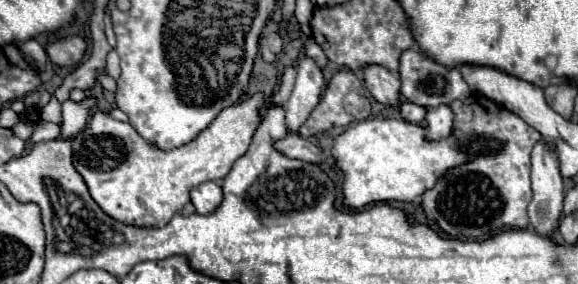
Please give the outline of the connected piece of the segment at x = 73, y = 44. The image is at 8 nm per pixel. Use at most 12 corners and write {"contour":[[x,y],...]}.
{"contour":[[70,36],[46,46],[56,66],[74,68],[82,62],[86,42]]}

